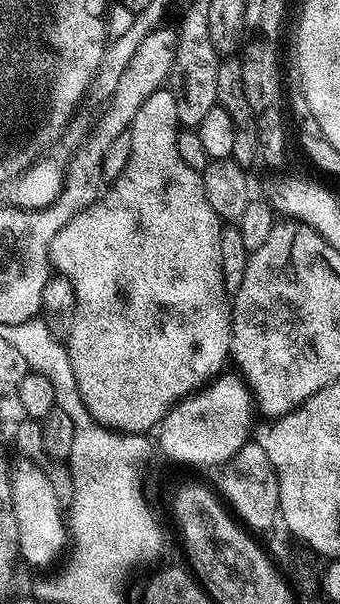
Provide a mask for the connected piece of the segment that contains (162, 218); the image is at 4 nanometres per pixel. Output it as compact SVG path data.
M162 89L151 93L143 105L139 105L139 113L135 113L133 124L128 129L131 137L131 157L127 157L127 165L119 177L112 180L102 190L99 198L90 207L83 209L55 237L49 246L49 261L52 270L62 275L75 289L77 305L73 309L67 338L67 350L71 369L75 369L75 381L79 385L79 393L83 397L85 407L93 414L93 418L111 431L118 431L127 435L140 435L149 433L160 424L171 408L183 399L195 395L203 387L213 382L218 375L226 370L230 362L229 338L233 332L233 308L231 306L231 293L223 285L221 272L221 258L219 257L219 233L223 223L217 218L215 209L207 205L207 197L203 193L201 172L191 169L183 157L179 157L177 148L177 101L178 96L172 95L169 89Z

